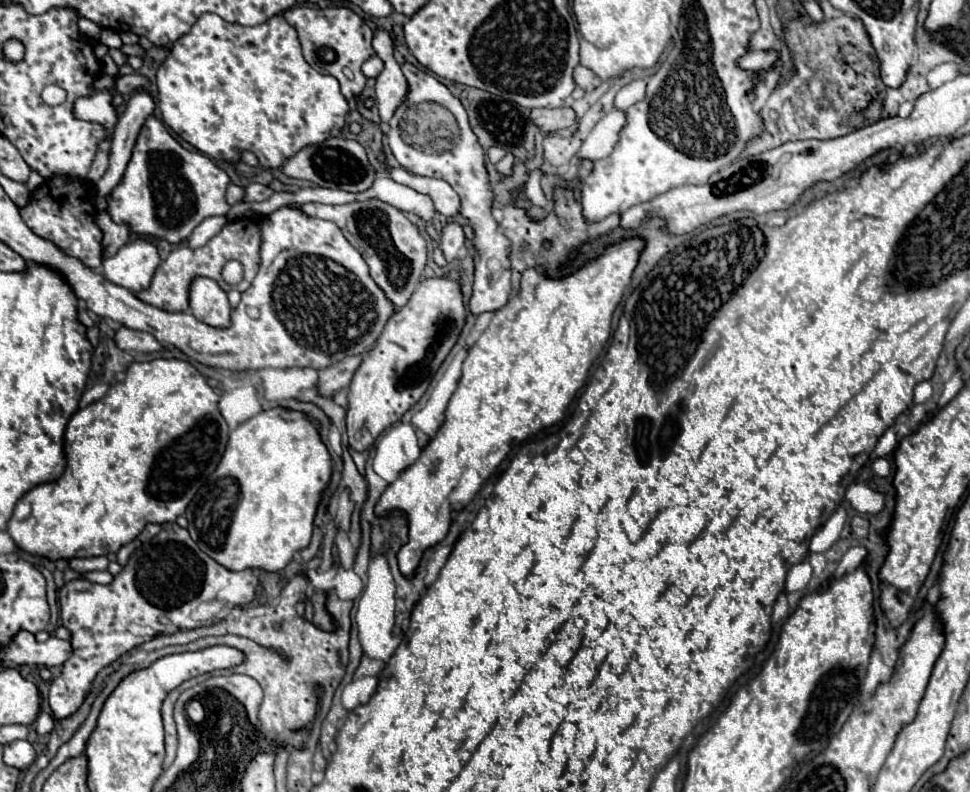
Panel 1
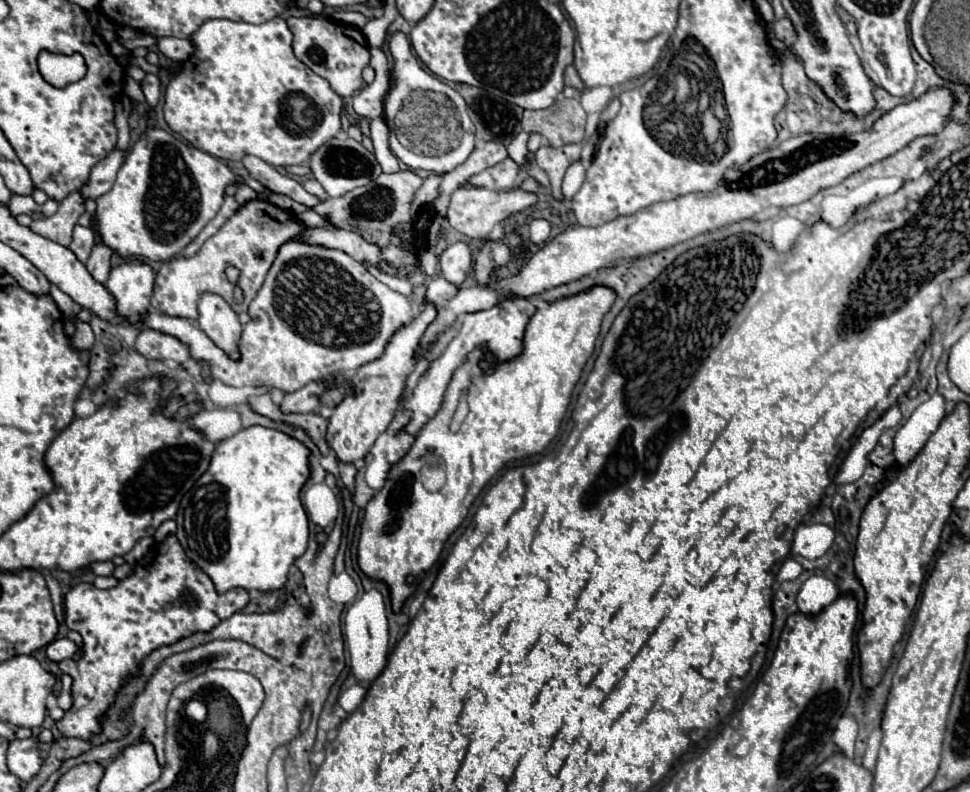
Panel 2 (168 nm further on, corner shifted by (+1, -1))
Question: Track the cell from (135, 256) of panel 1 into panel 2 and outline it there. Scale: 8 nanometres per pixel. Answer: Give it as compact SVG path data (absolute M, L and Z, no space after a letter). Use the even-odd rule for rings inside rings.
M128 258L122 264L114 266L110 270L110 276L106 280L106 288L116 298L118 314L128 316L134 328L142 328L138 316L148 310L150 296L154 286L154 270L136 260Z

